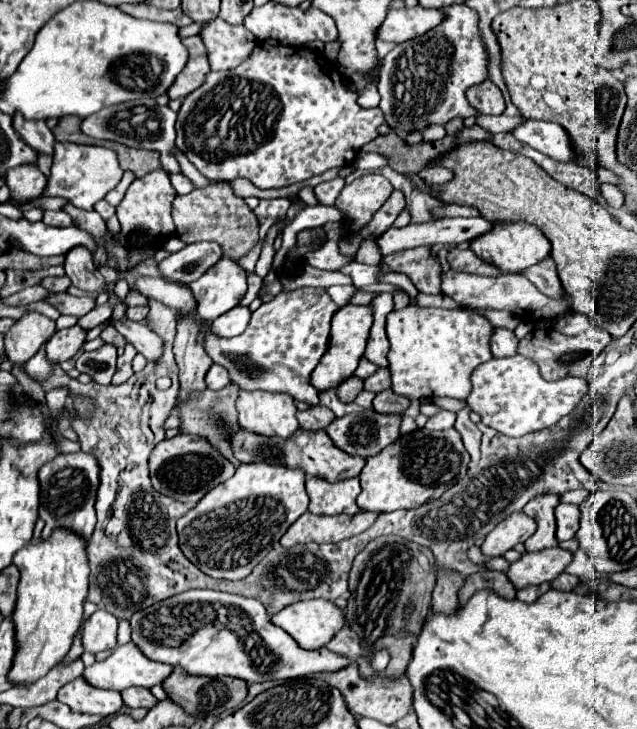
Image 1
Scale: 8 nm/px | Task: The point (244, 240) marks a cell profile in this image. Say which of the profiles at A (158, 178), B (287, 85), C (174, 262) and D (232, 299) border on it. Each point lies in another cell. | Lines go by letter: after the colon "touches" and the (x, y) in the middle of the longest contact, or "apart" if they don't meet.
A: touches (171, 214)
B: touches (220, 181)
C: touches (212, 241)
D: touches (230, 259)

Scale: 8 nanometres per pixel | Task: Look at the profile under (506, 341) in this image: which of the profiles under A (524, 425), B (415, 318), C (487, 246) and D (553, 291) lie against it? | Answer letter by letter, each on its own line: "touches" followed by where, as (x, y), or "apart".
A: touches (504, 356)
B: touches (489, 342)
C: apart
D: apart

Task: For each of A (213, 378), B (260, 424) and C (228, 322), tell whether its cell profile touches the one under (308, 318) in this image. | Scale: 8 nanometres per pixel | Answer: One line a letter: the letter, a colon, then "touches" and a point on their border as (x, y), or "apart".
A: touches (225, 368)
B: touches (271, 392)
C: touches (230, 336)

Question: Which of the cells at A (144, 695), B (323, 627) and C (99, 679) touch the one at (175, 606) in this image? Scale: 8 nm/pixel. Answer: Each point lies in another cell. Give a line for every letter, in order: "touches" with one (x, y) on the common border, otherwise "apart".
A: apart
B: touches (293, 637)
C: touches (150, 658)

